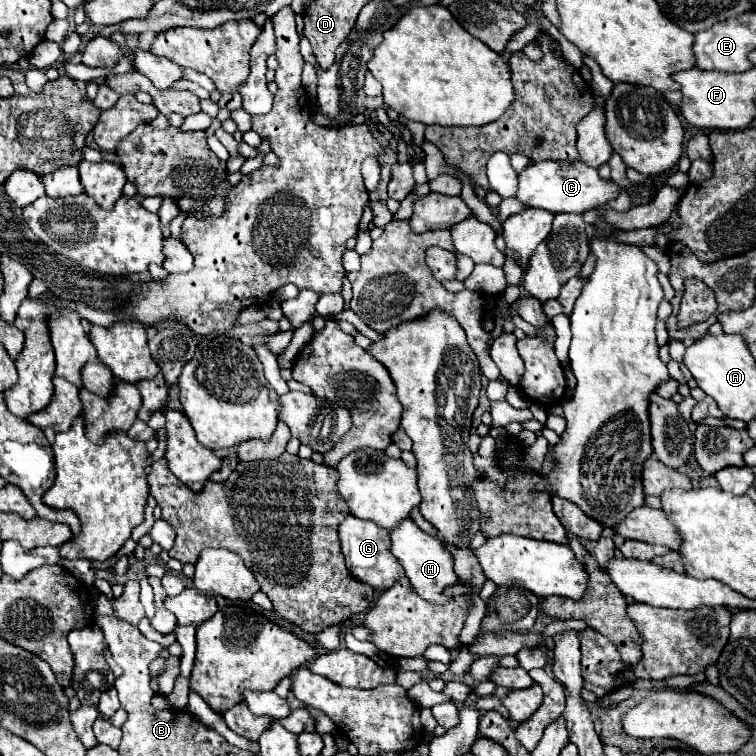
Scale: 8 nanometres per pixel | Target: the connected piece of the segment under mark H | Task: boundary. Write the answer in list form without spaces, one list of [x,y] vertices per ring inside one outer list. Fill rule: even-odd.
[[[404,520],[396,530],[390,532],[390,538],[392,538],[392,554],[404,566],[404,572],[412,588],[418,592],[418,596],[434,604],[446,604],[448,596],[444,596],[444,590],[458,582],[452,552],[446,550],[438,538],[432,538],[430,534],[422,532],[412,520]]]

